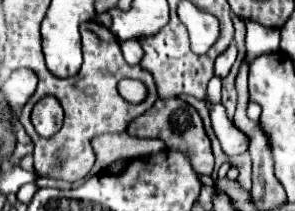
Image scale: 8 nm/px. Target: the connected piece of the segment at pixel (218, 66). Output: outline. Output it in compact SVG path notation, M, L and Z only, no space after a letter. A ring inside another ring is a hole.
M231 44L223 54L219 54L219 58L215 62L215 74L221 76L221 78L225 78L227 76L227 70L231 70L235 58L237 58L237 46Z

